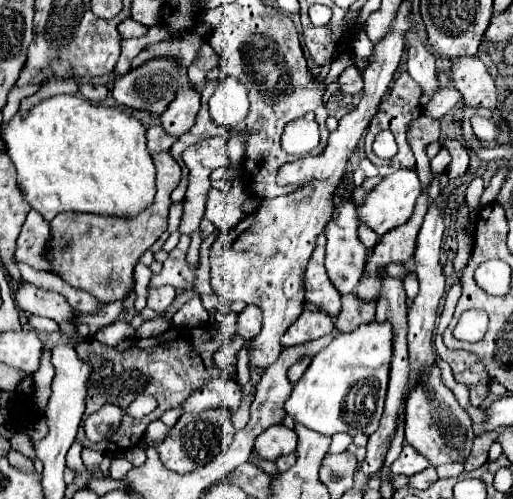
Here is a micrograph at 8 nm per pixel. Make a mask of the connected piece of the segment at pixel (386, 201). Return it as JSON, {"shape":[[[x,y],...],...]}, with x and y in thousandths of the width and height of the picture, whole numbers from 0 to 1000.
{"shape":[[[780,337],[768,349],[760,349],[756,357],[749,357],[710,401],[710,413],[694,417],[694,425],[706,445],[713,445],[737,473],[745,473],[756,461],[768,461],[776,453],[784,453],[788,445],[795,445],[819,389],[823,389],[823,369],[819,369],[815,345],[807,337]]]}

